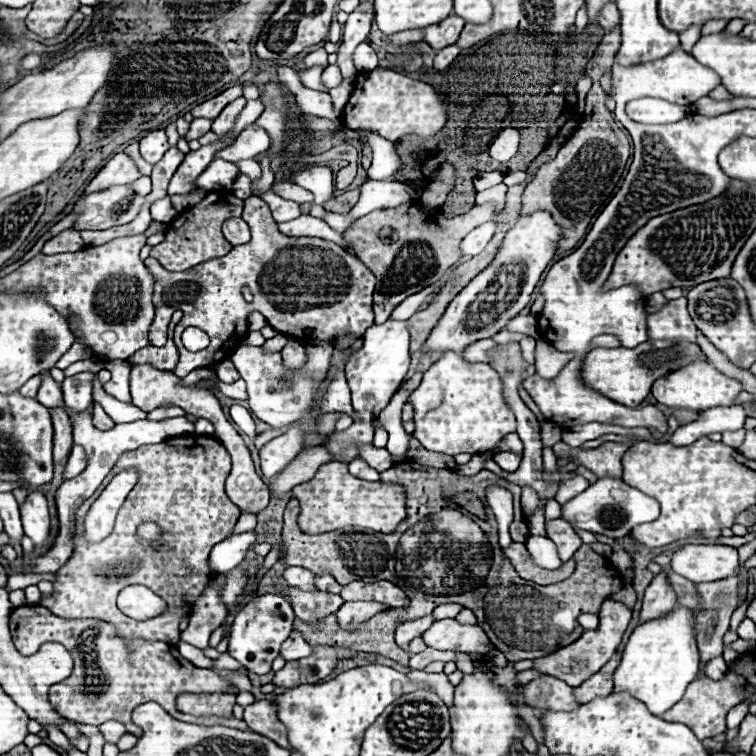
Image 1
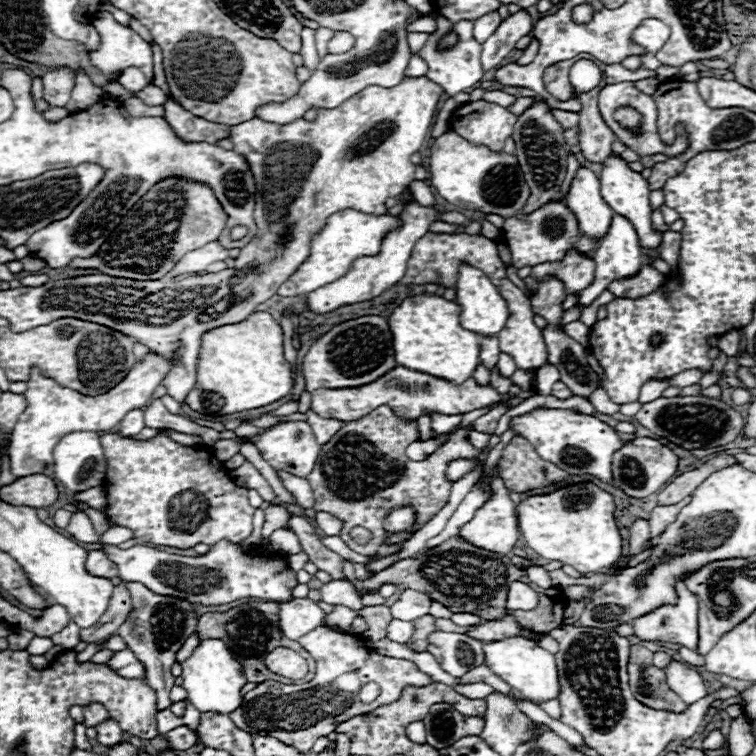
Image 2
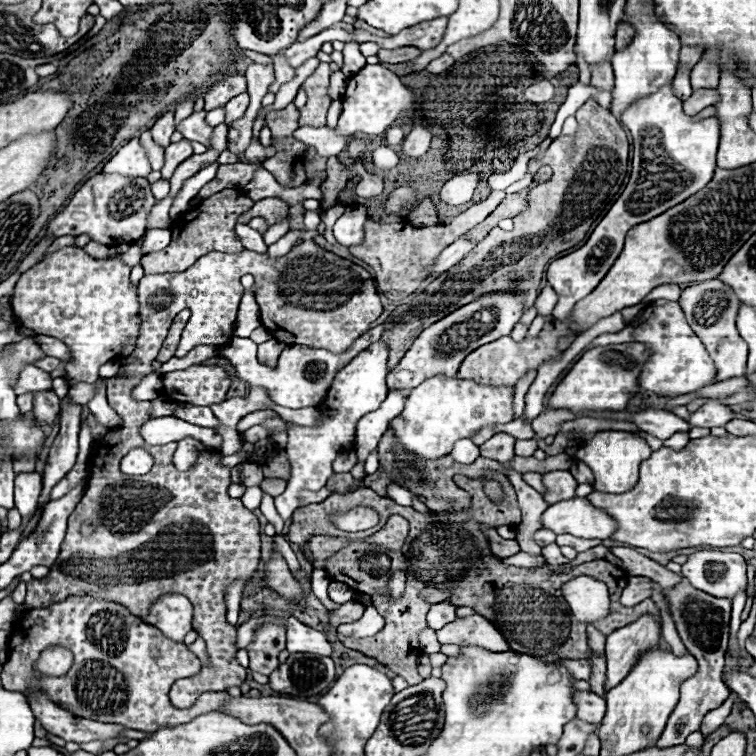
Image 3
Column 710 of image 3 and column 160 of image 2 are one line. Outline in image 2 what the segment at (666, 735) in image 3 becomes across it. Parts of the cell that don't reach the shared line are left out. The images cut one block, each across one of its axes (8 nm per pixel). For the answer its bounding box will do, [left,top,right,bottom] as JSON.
[118,582,198,710]

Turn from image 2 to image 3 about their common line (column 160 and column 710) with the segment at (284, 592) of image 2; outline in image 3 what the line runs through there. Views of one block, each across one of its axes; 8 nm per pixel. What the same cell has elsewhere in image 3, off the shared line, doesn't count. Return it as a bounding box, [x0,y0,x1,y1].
[682,550,748,598]

